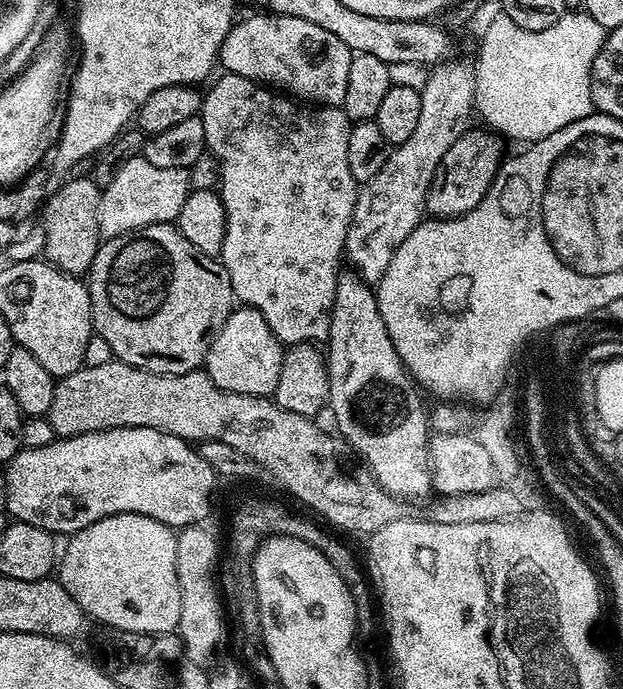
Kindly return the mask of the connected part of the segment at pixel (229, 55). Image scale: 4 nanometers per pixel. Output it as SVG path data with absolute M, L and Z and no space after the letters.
M256 15L260 16L252 16L248 21L240 18L233 23L230 34L226 34L226 42L222 42L220 47L219 67L257 84L295 94L301 101L316 106L343 105L346 78L350 75L350 62L354 55L346 42L330 34L330 30L322 30L322 26L314 26L314 22L302 18Z

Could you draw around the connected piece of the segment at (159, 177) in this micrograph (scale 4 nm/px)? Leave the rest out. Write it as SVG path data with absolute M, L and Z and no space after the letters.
M143 155L130 158L130 162L123 164L118 170L118 174L114 174L114 182L110 182L110 186L103 188L100 193L98 226L101 237L121 236L151 224L173 223L182 210L182 202L186 202L189 191L188 173L185 169L162 170L162 166L153 166L150 162L146 162Z

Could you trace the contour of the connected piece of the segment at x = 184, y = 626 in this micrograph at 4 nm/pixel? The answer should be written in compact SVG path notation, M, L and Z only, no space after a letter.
M189 525L176 538L175 573L178 574L179 596L182 598L176 632L184 646L185 659L206 668L222 636L224 604L218 581L218 544L204 526Z

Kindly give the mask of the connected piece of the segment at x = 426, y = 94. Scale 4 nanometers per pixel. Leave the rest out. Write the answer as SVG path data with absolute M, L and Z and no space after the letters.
M449 58L433 67L426 78L426 86L420 91L420 109L418 110L418 126L414 126L414 134L406 138L406 142L395 145L389 151L386 162L374 178L363 181L356 193L356 205L352 221L348 227L348 237L344 243L344 256L357 276L369 286L380 283L382 274L386 274L386 266L390 266L390 258L394 258L394 250L398 250L401 242L411 234L420 221L425 219L424 203L430 190L430 182L434 178L434 170L438 170L438 162L442 162L442 154L454 146L454 142L466 130L468 119L474 116L475 74L476 68L468 64L455 64Z

